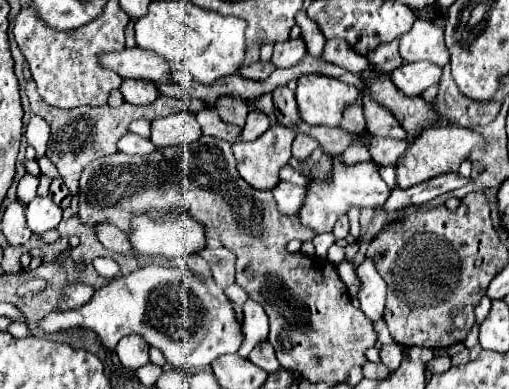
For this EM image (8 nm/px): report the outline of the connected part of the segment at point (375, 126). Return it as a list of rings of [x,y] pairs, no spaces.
[[[365,94],[365,112],[367,112],[367,130],[371,136],[387,136],[395,140],[405,140],[407,134],[399,126],[399,122],[377,102],[371,100],[369,94]]]

